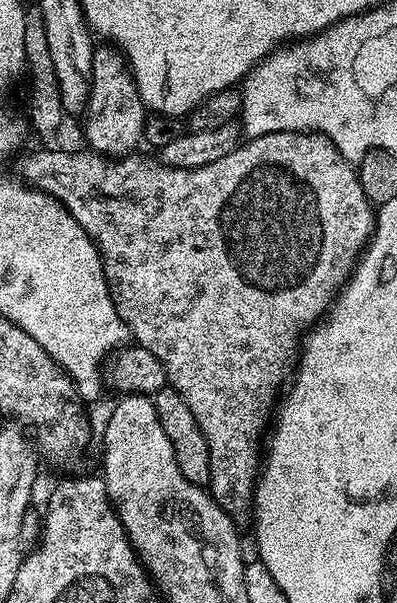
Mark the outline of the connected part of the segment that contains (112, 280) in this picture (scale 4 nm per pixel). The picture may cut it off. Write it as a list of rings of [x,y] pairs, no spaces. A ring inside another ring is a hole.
[[[272,132],[254,140],[246,139],[238,143],[231,154],[223,154],[219,162],[207,162],[207,166],[198,168],[169,168],[160,159],[148,160],[145,156],[137,156],[138,154],[110,158],[92,150],[84,151],[26,151],[16,161],[16,171],[28,187],[44,190],[57,199],[93,239],[103,262],[105,281],[109,283],[119,318],[123,318],[123,322],[129,327],[130,337],[140,347],[151,350],[155,358],[159,358],[168,387],[174,388],[179,398],[187,402],[191,414],[195,414],[197,429],[203,434],[203,438],[207,438],[207,450],[211,458],[211,478],[207,485],[209,495],[228,516],[240,518],[253,507],[253,490],[259,475],[257,439],[261,435],[262,439],[270,427],[271,409],[283,388],[281,376],[288,372],[290,375],[294,371],[299,355],[297,331],[318,323],[330,311],[331,305],[345,287],[346,280],[353,273],[353,267],[357,265],[366,244],[373,237],[375,206],[367,198],[367,194],[363,194],[356,167],[345,160],[343,154],[339,154],[337,147],[326,136],[317,132]]]

